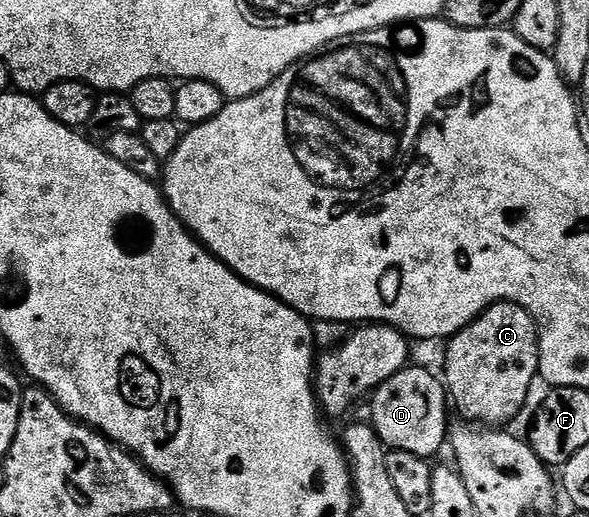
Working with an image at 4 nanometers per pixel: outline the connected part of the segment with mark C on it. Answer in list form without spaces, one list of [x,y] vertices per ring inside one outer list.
[[[494,303],[477,316],[465,329],[452,335],[447,343],[447,358],[442,360],[442,378],[450,402],[475,425],[507,425],[519,415],[519,410],[531,395],[531,386],[539,374],[539,326],[533,316],[516,303]]]

